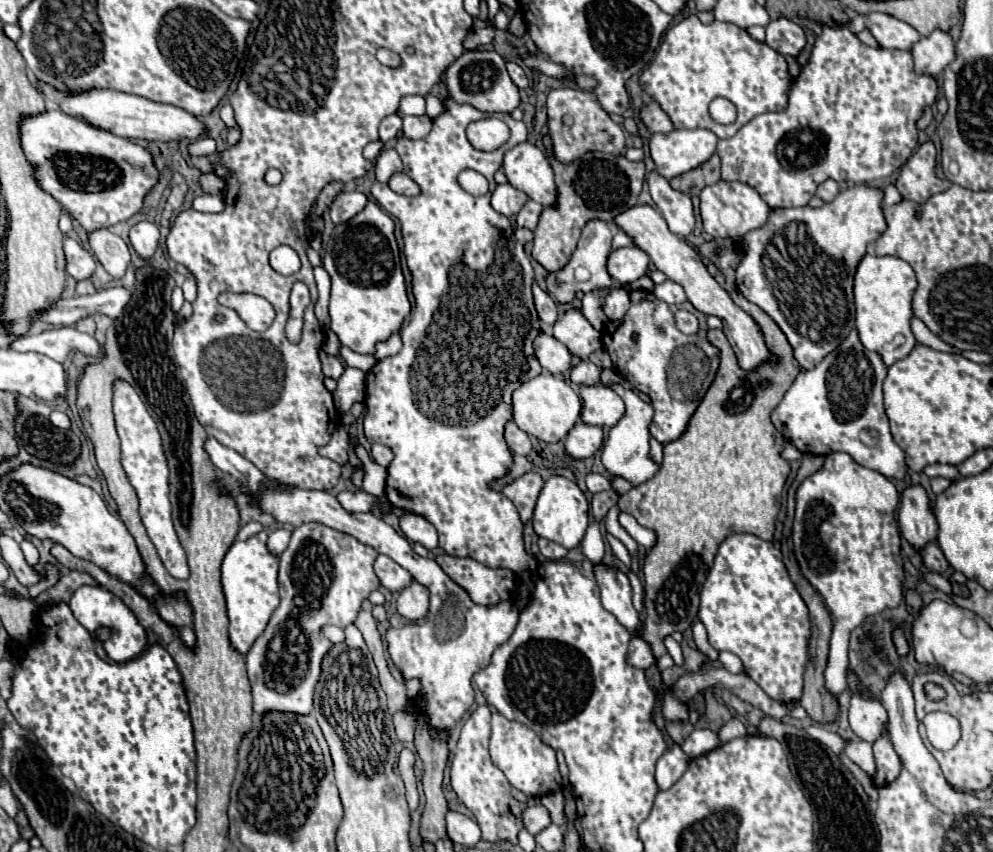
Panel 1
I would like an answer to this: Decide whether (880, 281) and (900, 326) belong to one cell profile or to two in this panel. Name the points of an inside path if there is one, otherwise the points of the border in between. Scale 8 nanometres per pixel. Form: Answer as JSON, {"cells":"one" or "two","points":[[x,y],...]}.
{"cells":"one","points":[[891,304]]}

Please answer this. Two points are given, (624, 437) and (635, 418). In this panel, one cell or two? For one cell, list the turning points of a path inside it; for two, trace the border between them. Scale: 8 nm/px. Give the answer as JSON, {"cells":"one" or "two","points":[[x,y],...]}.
{"cells":"one","points":[[634,428]]}

